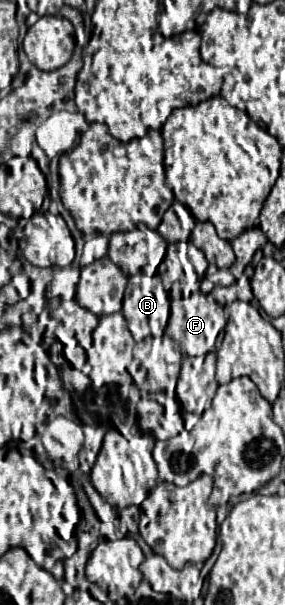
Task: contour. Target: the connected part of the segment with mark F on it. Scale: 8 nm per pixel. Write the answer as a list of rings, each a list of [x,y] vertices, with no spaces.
[[[196,291],[184,299],[172,299],[170,317],[165,332],[171,339],[180,345],[183,356],[205,356],[206,353],[216,351],[216,340],[224,330],[227,317],[224,315],[222,305],[218,305],[211,294]]]

